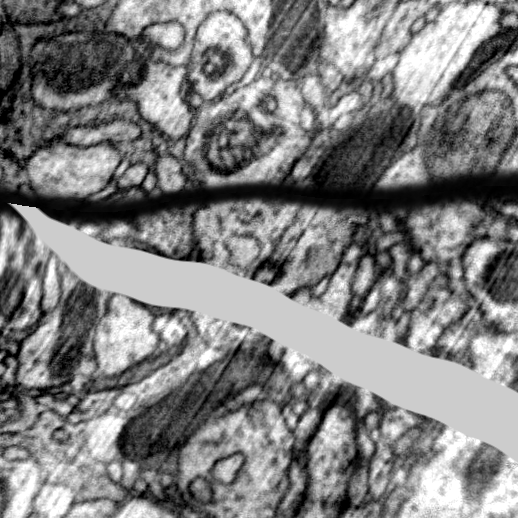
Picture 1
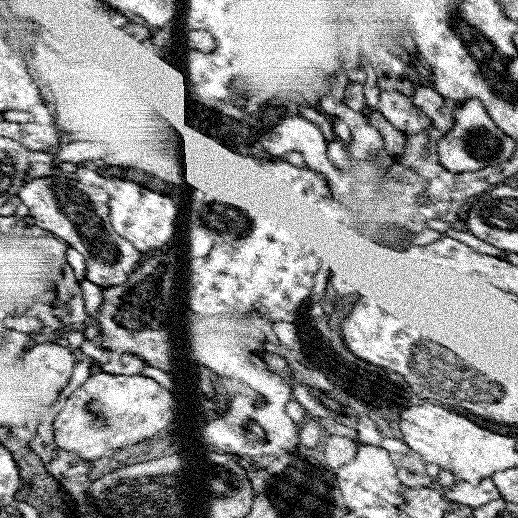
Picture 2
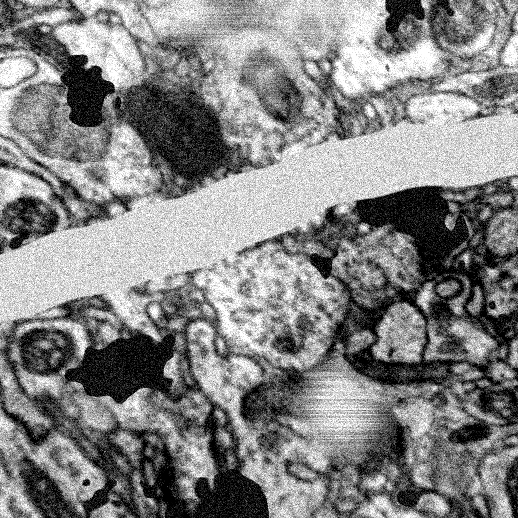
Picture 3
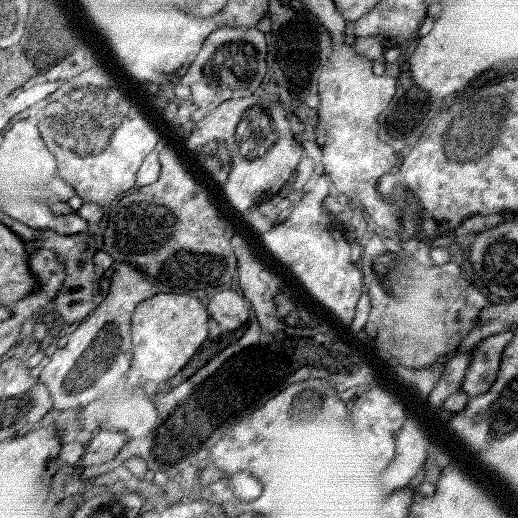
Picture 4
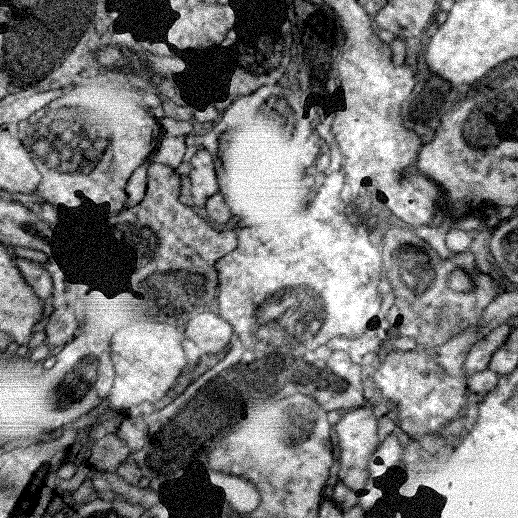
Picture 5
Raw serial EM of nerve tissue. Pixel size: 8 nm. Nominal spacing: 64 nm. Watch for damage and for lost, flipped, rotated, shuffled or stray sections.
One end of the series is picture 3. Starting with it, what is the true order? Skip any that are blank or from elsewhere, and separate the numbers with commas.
3, 1, 2, 4, 5

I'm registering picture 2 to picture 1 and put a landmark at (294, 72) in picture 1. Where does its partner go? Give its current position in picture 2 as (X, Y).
(290, 464)

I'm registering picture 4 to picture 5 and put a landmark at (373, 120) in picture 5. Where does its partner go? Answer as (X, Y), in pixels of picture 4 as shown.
(361, 130)

